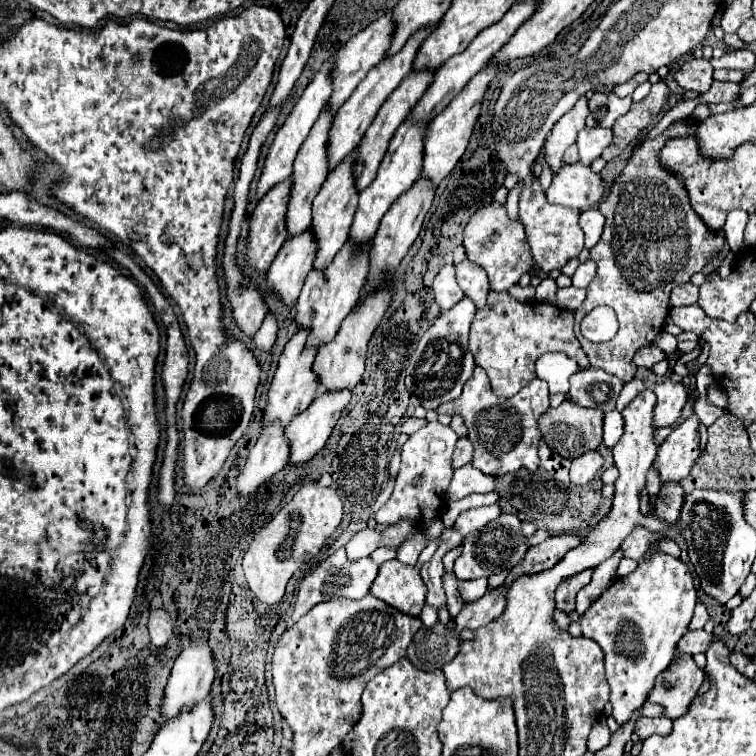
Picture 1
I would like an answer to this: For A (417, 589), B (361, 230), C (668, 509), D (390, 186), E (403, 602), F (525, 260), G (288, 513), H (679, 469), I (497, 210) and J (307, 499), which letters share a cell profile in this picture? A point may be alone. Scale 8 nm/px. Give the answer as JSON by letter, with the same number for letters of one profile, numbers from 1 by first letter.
{"A":1,"B":2,"C":3,"D":2,"E":1,"F":4,"G":5,"H":6,"I":4,"J":5}

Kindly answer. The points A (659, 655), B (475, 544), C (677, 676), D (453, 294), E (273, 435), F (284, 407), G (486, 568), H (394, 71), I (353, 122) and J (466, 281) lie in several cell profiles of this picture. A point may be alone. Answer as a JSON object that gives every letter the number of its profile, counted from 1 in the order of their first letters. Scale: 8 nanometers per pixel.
{"A":1,"B":2,"C":3,"D":4,"E":5,"F":6,"G":2,"H":7,"I":7,"J":8}

